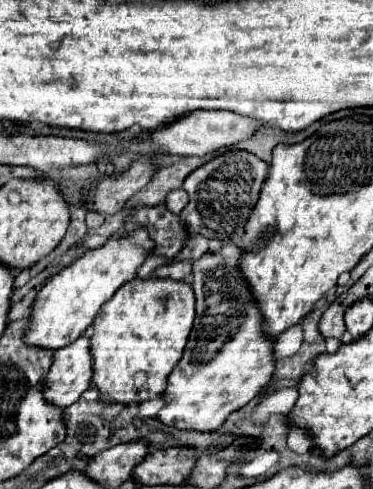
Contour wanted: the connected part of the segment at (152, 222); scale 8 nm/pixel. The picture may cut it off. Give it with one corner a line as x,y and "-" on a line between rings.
164,205
156,207
142,207
142,211
136,211
134,219
126,221
124,233
134,231
138,225
148,227
154,243
156,243
156,255
164,255
168,259
176,257
176,253
182,249
188,233
180,225
180,219
170,213

